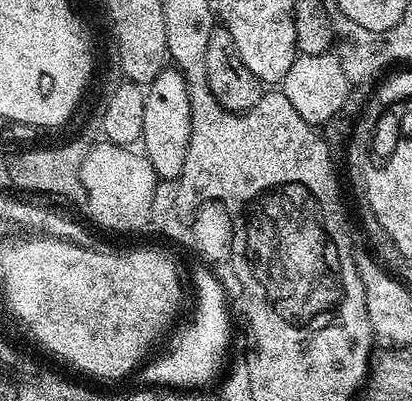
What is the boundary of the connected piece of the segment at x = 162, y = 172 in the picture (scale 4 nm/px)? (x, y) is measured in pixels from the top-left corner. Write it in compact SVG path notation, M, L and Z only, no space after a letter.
M166 67L145 89L143 135L140 140L145 158L151 163L158 178L180 177L183 171L183 159L187 159L187 143L190 139L191 99L187 95L187 83L180 69Z

